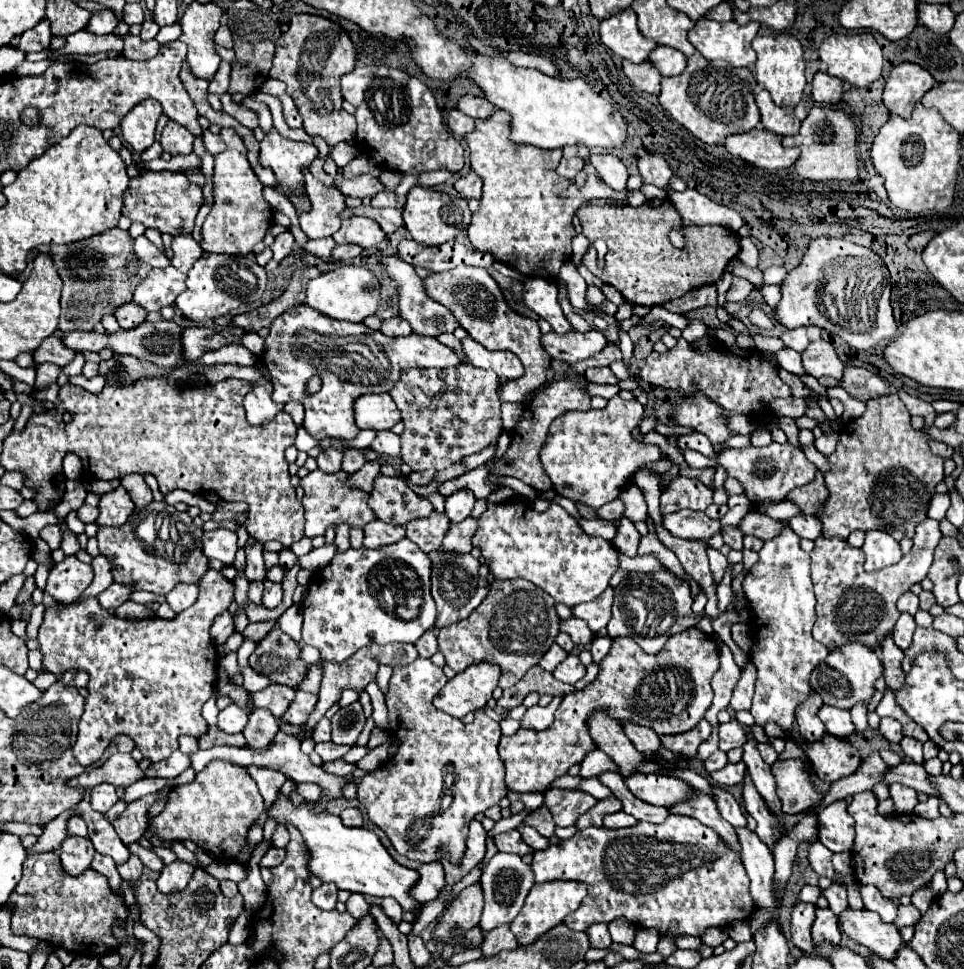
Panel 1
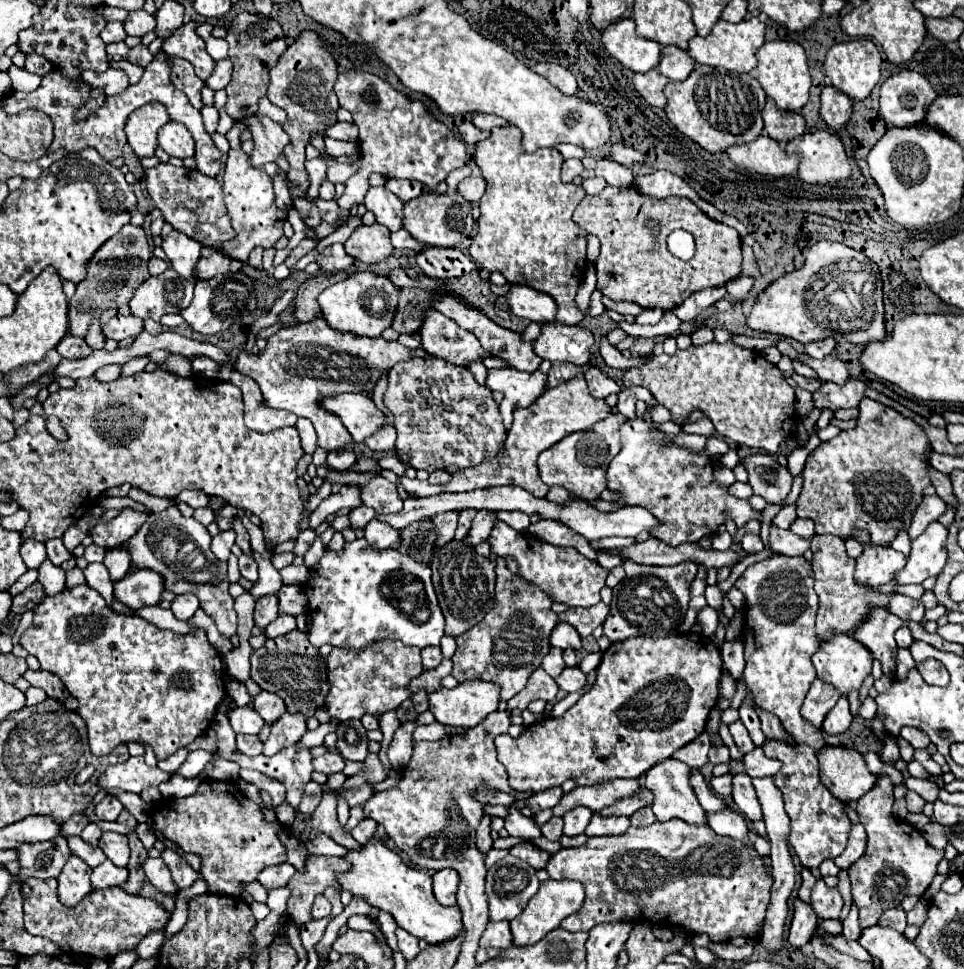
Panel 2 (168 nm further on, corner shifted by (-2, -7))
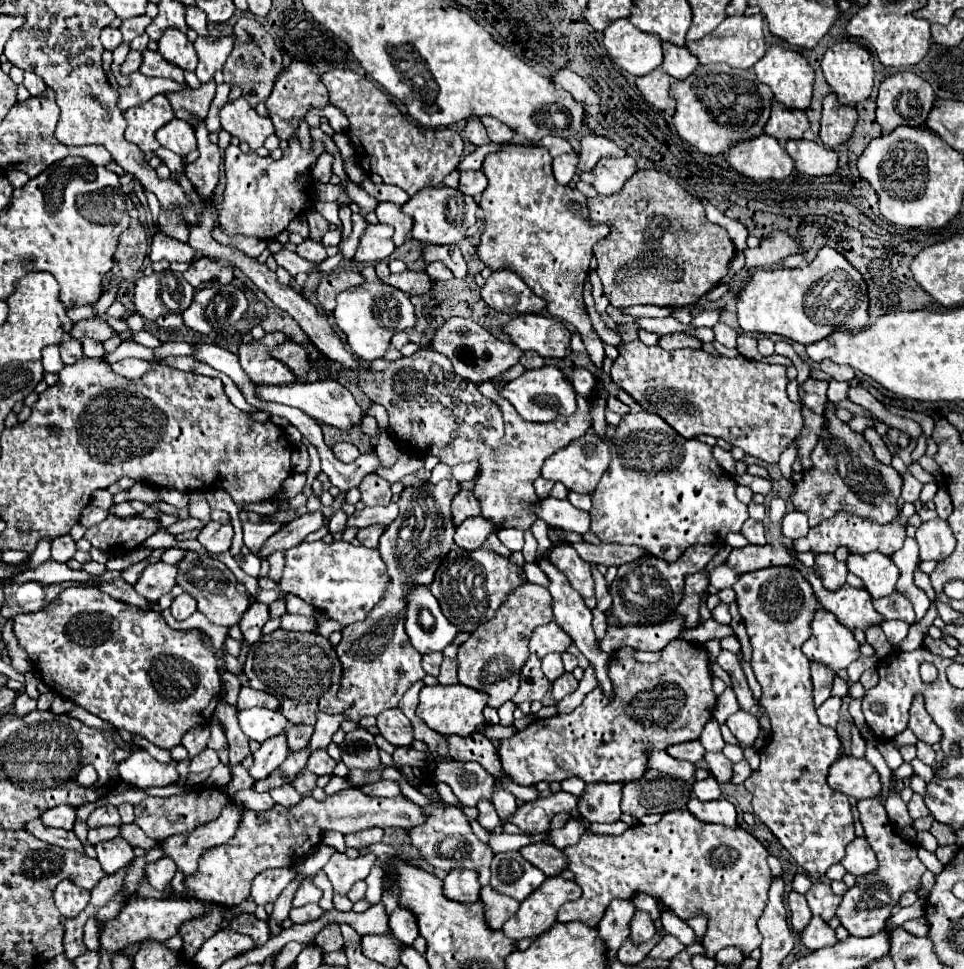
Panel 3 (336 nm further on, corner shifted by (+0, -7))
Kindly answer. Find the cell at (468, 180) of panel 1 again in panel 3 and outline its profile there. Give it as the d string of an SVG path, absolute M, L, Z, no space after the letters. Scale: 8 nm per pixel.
M474 170L460 172L460 186L458 186L458 190L462 194L466 194L466 196L478 198L484 192L486 184L488 184L488 180L486 180L486 176L484 176L482 170L476 170L476 172Z

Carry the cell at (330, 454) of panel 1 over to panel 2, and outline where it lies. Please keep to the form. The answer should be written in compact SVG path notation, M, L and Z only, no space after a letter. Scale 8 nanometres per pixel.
M332 450L332 452L328 452L328 464L338 472L346 472L354 462L356 462L356 454L352 450Z

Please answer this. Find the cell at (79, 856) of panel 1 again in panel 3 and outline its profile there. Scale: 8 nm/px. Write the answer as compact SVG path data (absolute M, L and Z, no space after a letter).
M66 878L62 880L56 890L54 890L54 902L56 902L56 908L60 910L62 916L66 918L72 918L72 916L78 916L86 904L90 900L90 892L86 892L84 888L76 886L74 880Z

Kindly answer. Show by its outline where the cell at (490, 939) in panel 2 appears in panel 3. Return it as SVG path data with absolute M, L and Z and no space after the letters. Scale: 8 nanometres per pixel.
M490 886L482 888L482 894L480 894L486 910L486 926L490 926L490 930L500 930L502 924L518 910L520 902L516 900L510 900L508 896L502 896L498 892L494 892Z

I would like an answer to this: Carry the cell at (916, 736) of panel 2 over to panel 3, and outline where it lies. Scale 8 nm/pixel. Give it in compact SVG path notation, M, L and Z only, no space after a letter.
M916 696L914 704L912 704L912 722L908 724L908 728L916 734L918 740L922 740L926 744L936 744L940 740L938 726L934 724L934 720L930 720L928 712L924 710L922 696Z

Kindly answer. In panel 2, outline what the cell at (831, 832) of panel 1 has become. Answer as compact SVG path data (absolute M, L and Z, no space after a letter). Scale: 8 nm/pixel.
M854 824L844 854L840 854L838 858L834 858L836 866L840 870L848 870L856 860L860 860L864 856L864 852L866 852L866 840L868 840L866 830L860 824Z

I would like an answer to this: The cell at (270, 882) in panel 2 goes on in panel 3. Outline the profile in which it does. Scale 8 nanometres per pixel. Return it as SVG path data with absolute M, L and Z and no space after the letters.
M272 868L272 870L260 872L252 880L250 898L258 906L274 902L280 896L280 892L294 880L294 876L296 876L294 868Z

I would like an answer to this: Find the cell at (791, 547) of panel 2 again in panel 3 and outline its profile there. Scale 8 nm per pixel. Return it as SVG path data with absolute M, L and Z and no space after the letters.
M834 516L834 518L818 524L818 528L810 528L808 536L794 540L792 550L796 554L800 554L800 552L820 554L820 552L836 552L836 548L848 546L852 554L868 554L868 552L878 550L886 556L892 556L896 550L902 548L904 538L906 538L906 530L898 524L898 520L882 526L882 524L874 524L872 520L862 520L858 516Z

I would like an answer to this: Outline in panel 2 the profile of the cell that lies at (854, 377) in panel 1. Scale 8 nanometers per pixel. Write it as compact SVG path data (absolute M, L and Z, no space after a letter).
M850 378L844 386L824 382L812 394L812 400L814 400L814 406L818 410L830 408L832 412L836 412L838 408L854 408L854 406L858 406L862 396L864 396L864 390L866 390L866 384L856 380L856 378Z

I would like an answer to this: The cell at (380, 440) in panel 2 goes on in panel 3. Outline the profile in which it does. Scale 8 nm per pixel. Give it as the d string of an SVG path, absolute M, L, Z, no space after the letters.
M368 414L362 418L362 424L360 424L360 428L362 428L362 432L364 432L366 436L370 436L370 438L378 436L378 432L380 432L380 426L378 426L376 418L372 418L372 416L368 416Z

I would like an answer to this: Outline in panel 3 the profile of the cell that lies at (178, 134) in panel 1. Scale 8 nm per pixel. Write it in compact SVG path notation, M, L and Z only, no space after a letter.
M174 118L170 124L162 126L156 132L156 140L160 142L160 146L176 152L178 156L186 156L196 150L196 136L186 120Z

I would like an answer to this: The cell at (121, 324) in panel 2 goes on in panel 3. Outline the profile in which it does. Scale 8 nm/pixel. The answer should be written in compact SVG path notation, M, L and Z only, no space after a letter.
M90 318L90 320L80 320L72 332L70 332L74 338L80 338L80 336L88 336L92 340L98 340L98 342L104 342L108 338L112 338L116 332L110 328L108 322L104 322L102 318Z

